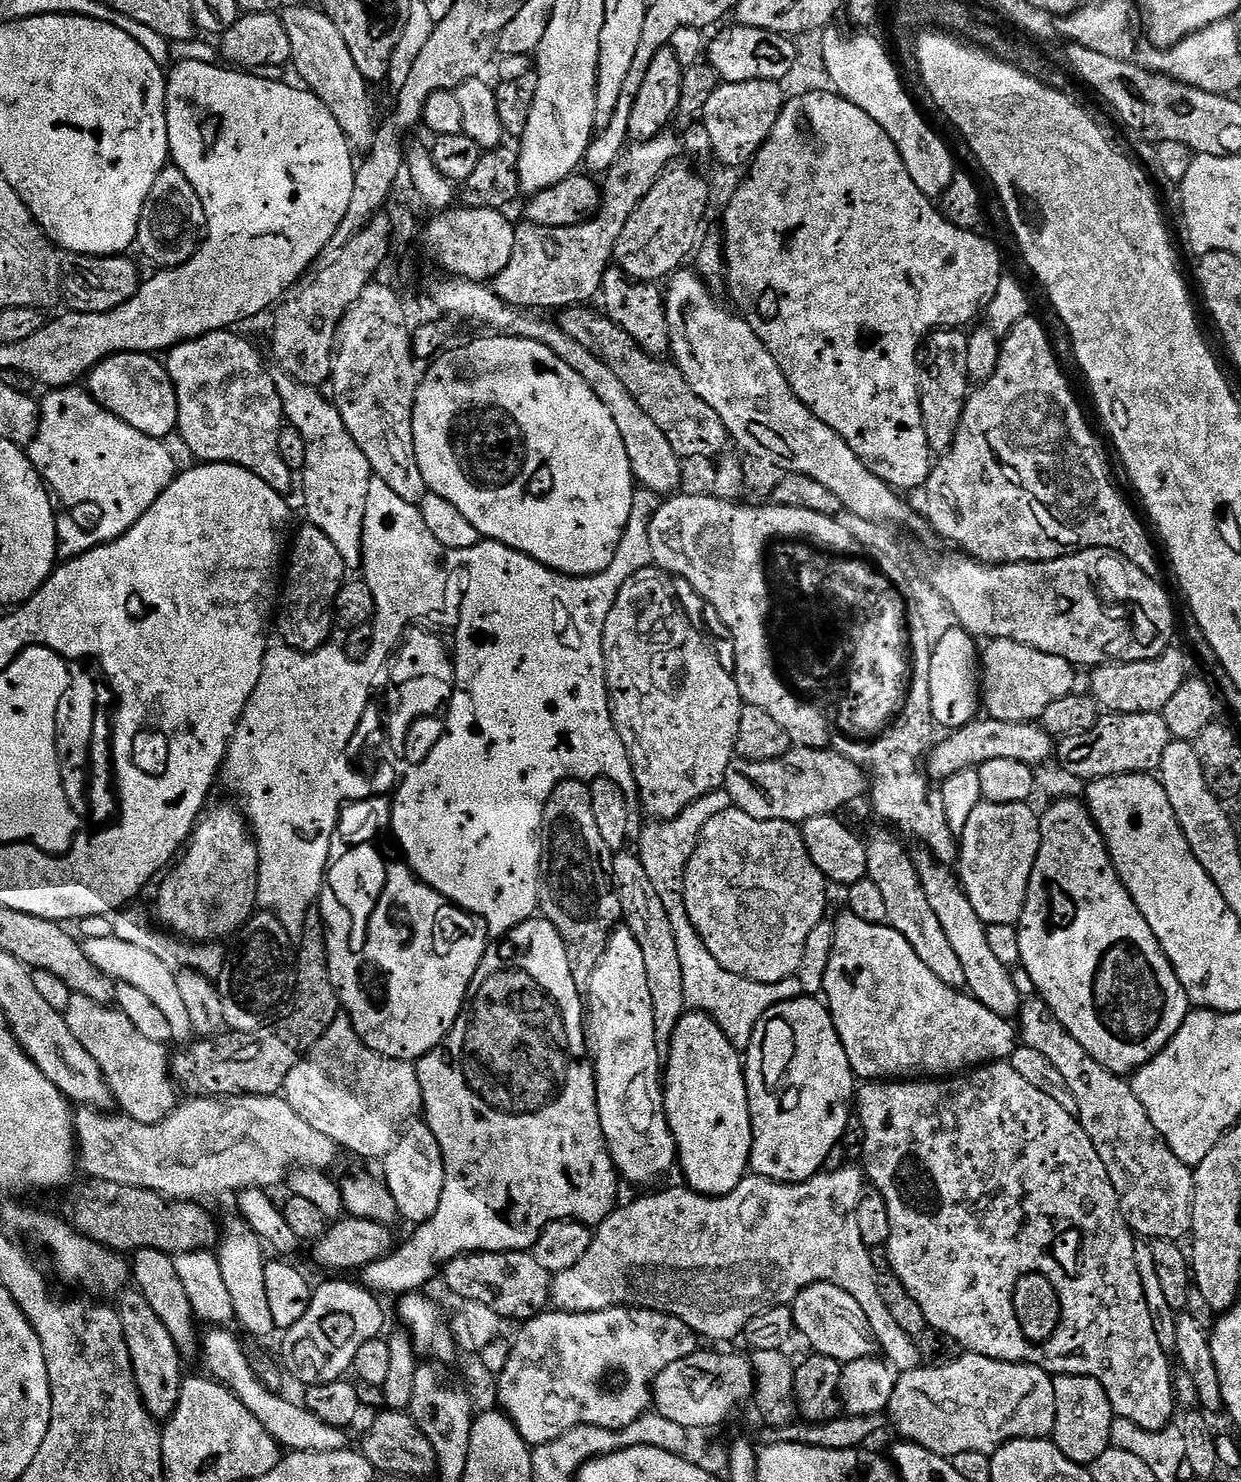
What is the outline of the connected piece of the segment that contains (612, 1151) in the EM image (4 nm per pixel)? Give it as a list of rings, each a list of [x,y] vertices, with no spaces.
[[[617,926],[612,929],[595,960],[596,965],[588,976],[588,992],[586,988],[586,1048],[596,1075],[596,1110],[600,1130],[617,1173],[632,1184],[648,1184],[674,1168],[678,1157],[676,1143],[664,1118],[662,1056],[656,1053],[656,1023],[646,966],[642,962],[642,946],[638,946],[631,927]]]

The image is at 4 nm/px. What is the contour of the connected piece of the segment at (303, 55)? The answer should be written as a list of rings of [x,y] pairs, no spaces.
[[[285,7],[282,19],[286,34],[290,34],[292,47],[291,63],[296,64],[296,72],[301,76],[303,87],[313,92],[319,100],[334,114],[334,122],[342,126],[349,144],[357,153],[364,154],[372,147],[377,121],[372,121],[372,100],[368,97],[370,85],[362,78],[354,57],[350,55],[346,38],[338,34],[338,26],[319,7],[291,8]]]

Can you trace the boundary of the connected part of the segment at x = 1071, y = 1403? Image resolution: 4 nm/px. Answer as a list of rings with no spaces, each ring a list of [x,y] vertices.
[[[1056,1374],[1052,1376],[1056,1395],[1056,1413],[1050,1439],[1056,1449],[1081,1466],[1090,1466],[1110,1447],[1114,1413],[1103,1386],[1093,1376]]]

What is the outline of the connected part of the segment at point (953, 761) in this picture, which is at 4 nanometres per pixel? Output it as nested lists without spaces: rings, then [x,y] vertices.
[[[976,718],[971,723],[963,727],[955,729],[951,733],[949,740],[944,740],[935,745],[929,751],[926,757],[926,772],[933,781],[943,782],[951,778],[954,774],[958,774],[967,768],[976,768],[986,762],[994,762],[994,758],[1014,758],[1023,764],[1031,764],[1039,766],[1044,764],[1054,756],[1054,738],[1044,732],[1037,723],[1029,722],[1027,724],[1015,724],[1014,722],[1002,722],[1001,720],[993,720],[991,718]]]

